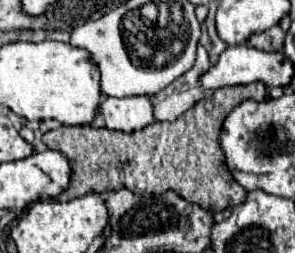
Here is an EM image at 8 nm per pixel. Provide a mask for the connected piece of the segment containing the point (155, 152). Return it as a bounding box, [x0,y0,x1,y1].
[42,83,268,213]

